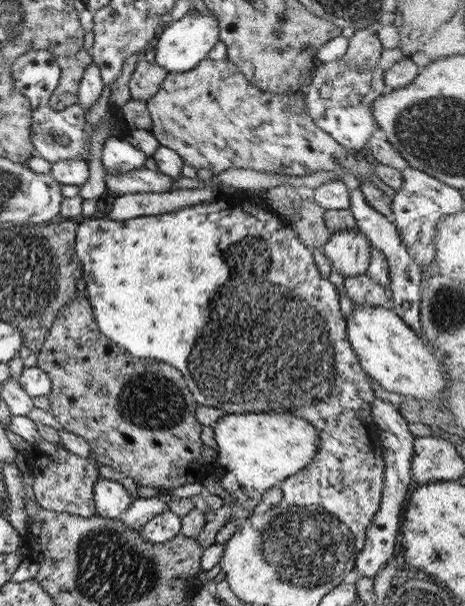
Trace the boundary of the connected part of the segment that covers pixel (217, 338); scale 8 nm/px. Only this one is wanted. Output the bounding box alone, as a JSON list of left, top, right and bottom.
[74,193,383,551]

